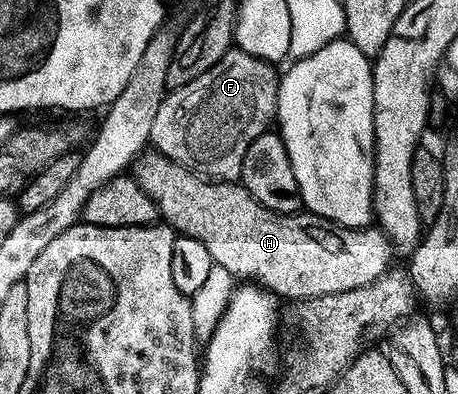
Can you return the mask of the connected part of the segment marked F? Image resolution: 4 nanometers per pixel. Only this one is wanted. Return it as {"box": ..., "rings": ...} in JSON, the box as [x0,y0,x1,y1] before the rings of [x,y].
{"box":[149,47,279,182],"rings":[[[230,47],[191,83],[166,92],[149,136],[152,148],[206,179],[236,182],[247,147],[270,128],[277,116],[279,73],[270,62]]]}

